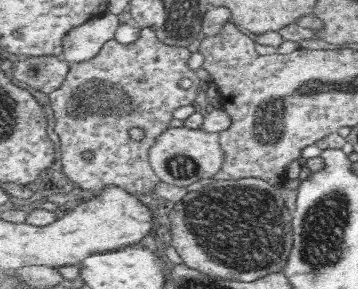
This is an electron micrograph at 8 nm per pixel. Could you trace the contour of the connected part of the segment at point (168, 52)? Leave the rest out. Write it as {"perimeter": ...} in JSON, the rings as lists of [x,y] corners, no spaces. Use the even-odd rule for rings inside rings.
{"perimeter":[[[151,28],[141,29],[139,35],[133,43],[119,43],[115,38],[110,39],[93,59],[70,64],[63,85],[48,94],[48,108],[55,120],[54,132],[60,139],[62,171],[77,187],[95,191],[97,197],[107,187],[121,188],[136,199],[139,195],[157,195],[158,185],[163,181],[160,181],[150,166],[150,149],[153,148],[154,141],[170,127],[169,121],[174,118],[174,111],[191,106],[201,85],[201,79],[197,77],[195,70],[187,66],[191,57],[187,48],[161,43]],[[132,127],[144,129],[145,136],[141,141],[129,138],[128,131]],[[83,153],[91,153],[91,161],[83,159]]]}

